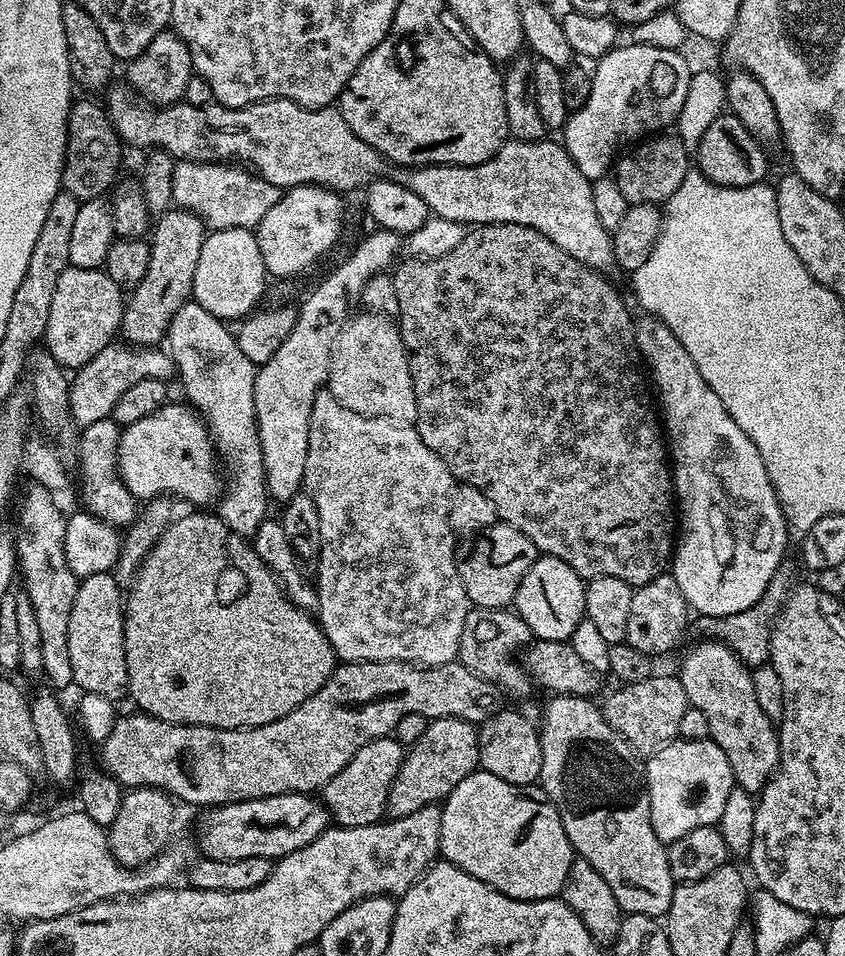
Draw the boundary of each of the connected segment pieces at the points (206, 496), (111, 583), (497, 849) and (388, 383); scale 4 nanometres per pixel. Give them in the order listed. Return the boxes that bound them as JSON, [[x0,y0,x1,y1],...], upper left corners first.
[[116,402,222,506],[68,572,128,702],[440,770,574,900],[327,310,416,422]]

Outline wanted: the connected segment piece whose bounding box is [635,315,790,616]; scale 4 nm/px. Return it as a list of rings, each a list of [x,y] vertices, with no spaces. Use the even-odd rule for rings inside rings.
[[[645,315],[643,319],[635,321],[636,347],[643,363],[652,367],[650,380],[662,413],[672,486],[678,501],[678,535],[674,540],[670,574],[678,582],[678,590],[682,590],[693,613],[700,616],[739,614],[750,610],[750,606],[762,598],[766,586],[770,586],[770,578],[774,578],[780,563],[786,559],[784,547],[788,544],[790,529],[784,521],[770,474],[766,474],[766,462],[762,462],[762,454],[758,454],[758,446],[754,446],[754,442],[746,438],[746,430],[730,418],[726,406],[722,406],[722,398],[706,386],[706,378],[698,374],[694,358],[690,358],[686,346],[674,338],[674,330],[655,316]]]

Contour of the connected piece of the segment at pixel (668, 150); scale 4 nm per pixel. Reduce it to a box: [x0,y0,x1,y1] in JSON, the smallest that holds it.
[614,134,689,206]

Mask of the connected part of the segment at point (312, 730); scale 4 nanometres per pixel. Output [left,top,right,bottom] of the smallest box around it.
[99,662,502,806]

